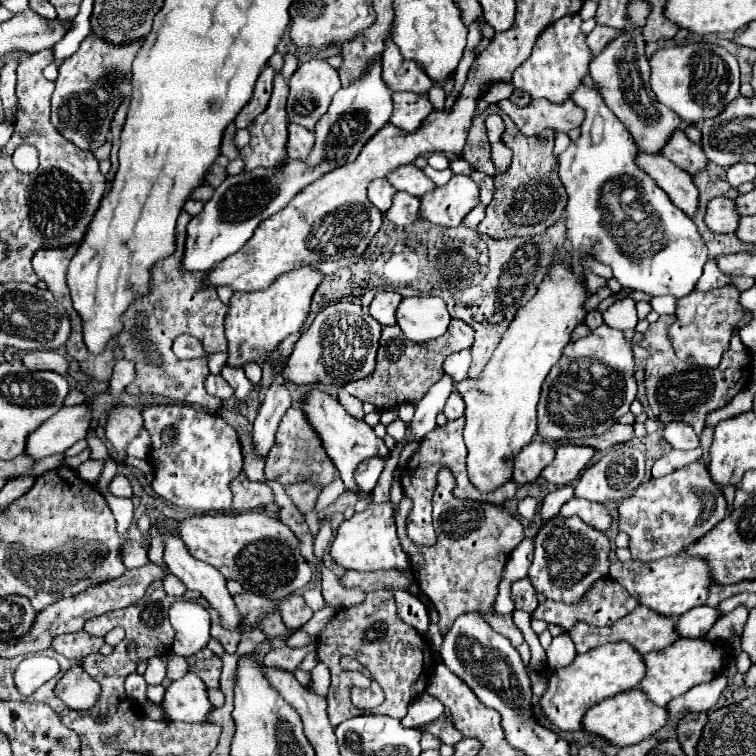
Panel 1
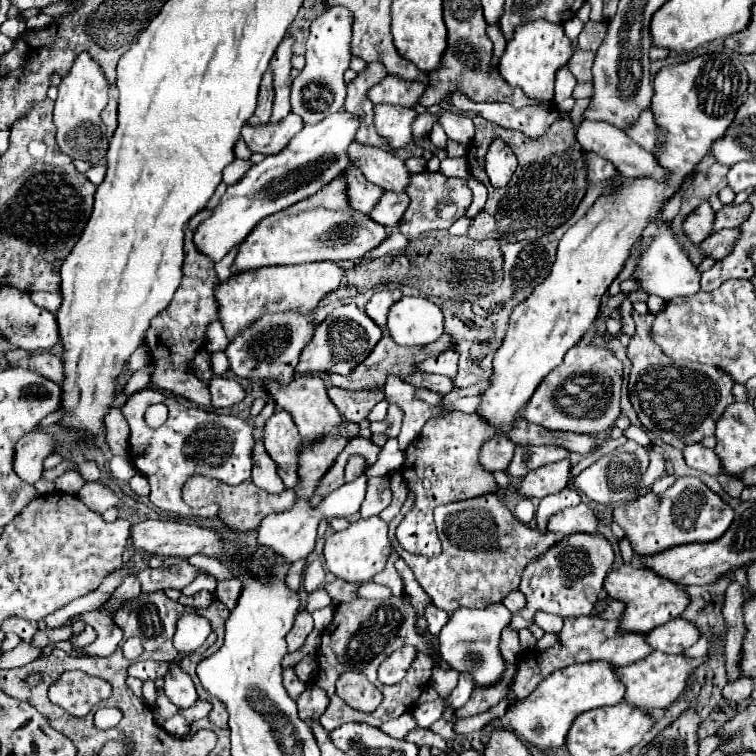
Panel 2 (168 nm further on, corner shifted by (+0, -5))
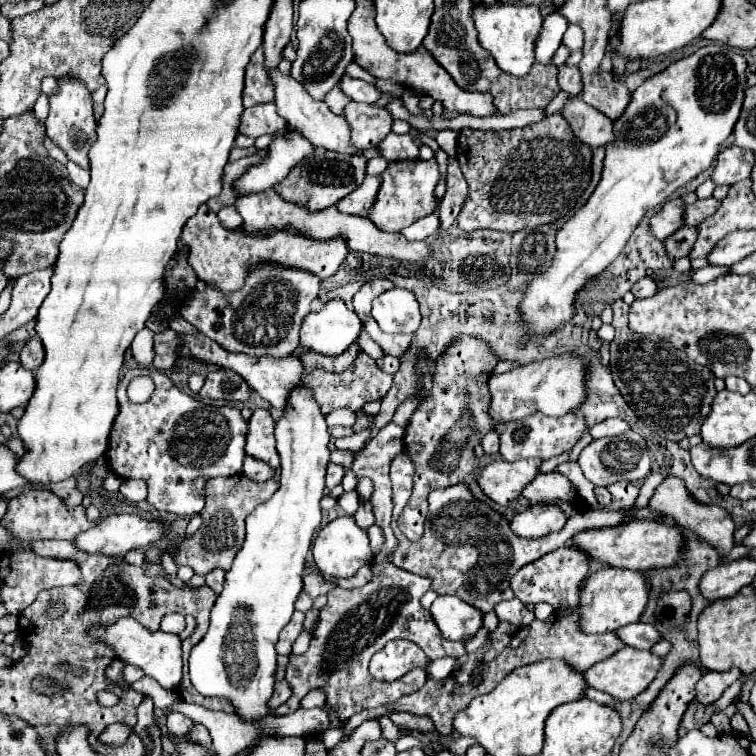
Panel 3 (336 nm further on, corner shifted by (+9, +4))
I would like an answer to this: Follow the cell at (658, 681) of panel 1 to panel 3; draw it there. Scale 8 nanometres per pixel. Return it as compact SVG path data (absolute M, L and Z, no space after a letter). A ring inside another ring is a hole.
M622 647L620 651L616 651L608 659L598 661L596 665L592 665L584 673L584 681L586 681L586 685L590 685L594 689L600 689L600 691L612 695L614 699L622 701L622 699L632 699L638 693L642 693L642 689L646 689L652 683L652 679L656 677L660 667L662 667L662 659L656 657L652 651L640 651L640 649L632 649L632 647Z

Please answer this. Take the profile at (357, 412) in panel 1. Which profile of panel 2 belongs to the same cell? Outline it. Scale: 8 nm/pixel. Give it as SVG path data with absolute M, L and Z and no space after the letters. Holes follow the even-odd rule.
M329 388L329 398L333 404L339 408L345 420L359 424L361 420L367 418L371 408L383 400L383 392L373 390L373 392L349 392L343 388Z

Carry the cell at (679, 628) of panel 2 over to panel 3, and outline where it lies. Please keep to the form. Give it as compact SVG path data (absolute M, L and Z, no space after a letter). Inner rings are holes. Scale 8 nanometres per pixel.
M642 621L618 629L616 635L624 645L634 647L634 649L650 649L656 641L660 641L660 635L658 635L656 627L648 625L648 623L642 623Z

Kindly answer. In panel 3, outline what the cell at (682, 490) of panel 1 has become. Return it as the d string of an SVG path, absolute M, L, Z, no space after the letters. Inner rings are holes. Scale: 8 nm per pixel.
M668 475L664 479L664 483L660 487L656 487L648 507L654 511L660 511L662 515L672 515L678 521L678 525L682 525L684 529L694 529L702 539L706 539L710 545L714 545L720 555L730 553L734 547L734 529L736 527L734 527L728 511L724 511L722 507L710 507L710 505L696 503L678 477Z

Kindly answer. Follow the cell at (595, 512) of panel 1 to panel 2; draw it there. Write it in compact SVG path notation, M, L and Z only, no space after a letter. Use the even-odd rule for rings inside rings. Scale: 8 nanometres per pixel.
M581 502L579 506L571 506L567 510L559 510L555 516L549 518L549 532L559 532L559 534L571 534L571 532L597 532L597 516L595 512Z

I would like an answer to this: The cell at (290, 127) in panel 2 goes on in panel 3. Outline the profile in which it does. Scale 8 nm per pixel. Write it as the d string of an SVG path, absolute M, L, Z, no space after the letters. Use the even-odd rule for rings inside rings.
M274 103L266 105L254 105L250 109L244 109L242 121L240 121L240 133L248 137L260 137L264 133L280 133L286 129L286 121L276 113Z

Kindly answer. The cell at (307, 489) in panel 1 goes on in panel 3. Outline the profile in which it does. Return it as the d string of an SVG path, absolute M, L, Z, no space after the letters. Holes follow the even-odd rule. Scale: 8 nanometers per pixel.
M328 463L328 473L326 473L326 489L334 489L344 477L344 467L336 463Z

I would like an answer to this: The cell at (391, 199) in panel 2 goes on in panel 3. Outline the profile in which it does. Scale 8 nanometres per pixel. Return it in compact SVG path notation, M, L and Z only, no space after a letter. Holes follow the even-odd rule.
M366 175L364 183L358 189L354 189L354 193L350 193L342 201L338 201L336 209L340 213L348 213L348 215L366 213L374 205L374 199L376 199L376 193L378 193L378 185L380 185L380 177Z

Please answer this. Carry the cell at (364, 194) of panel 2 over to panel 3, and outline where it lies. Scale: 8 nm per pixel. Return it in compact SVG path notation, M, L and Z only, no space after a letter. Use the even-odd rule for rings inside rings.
M314 147L314 153L310 157L306 157L306 161L302 161L302 165L296 165L294 169L290 169L290 173L286 175L286 181L280 181L278 185L274 185L274 191L278 191L278 195L284 201L302 205L306 209L322 211L326 207L336 205L342 197L346 197L358 185L362 185L364 169L366 169L364 155L358 155L358 153L342 155L342 153L322 149L322 147Z

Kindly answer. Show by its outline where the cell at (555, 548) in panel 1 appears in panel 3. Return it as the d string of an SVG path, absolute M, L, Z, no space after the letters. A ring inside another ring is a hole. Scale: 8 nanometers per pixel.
M564 547L564 549L556 549L552 553L548 553L546 557L540 557L538 561L532 561L530 565L522 567L512 579L510 579L510 587L514 591L514 595L526 605L526 603L540 603L546 601L550 603L554 609L572 609L578 605L578 597L580 597L580 587L582 581L588 573L588 563L590 559L574 549L574 547Z

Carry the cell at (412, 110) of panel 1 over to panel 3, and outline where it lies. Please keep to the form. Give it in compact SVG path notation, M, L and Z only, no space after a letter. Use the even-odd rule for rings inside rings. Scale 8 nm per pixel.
M350 101L344 109L344 119L350 125L350 143L358 151L376 147L390 133L392 127L390 113L382 107L368 103Z

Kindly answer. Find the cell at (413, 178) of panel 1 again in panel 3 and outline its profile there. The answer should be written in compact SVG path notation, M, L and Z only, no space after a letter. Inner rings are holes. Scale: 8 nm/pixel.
M270 69L268 77L274 83L274 93L276 93L276 107L278 113L288 121L288 125L296 131L300 131L312 145L320 145L324 149L332 149L338 153L358 153L352 145L350 145L350 127L346 123L346 119L342 115L332 113L324 101L314 101L306 89L302 87L302 83L294 81L294 77L290 77L290 73L282 73L280 69Z

